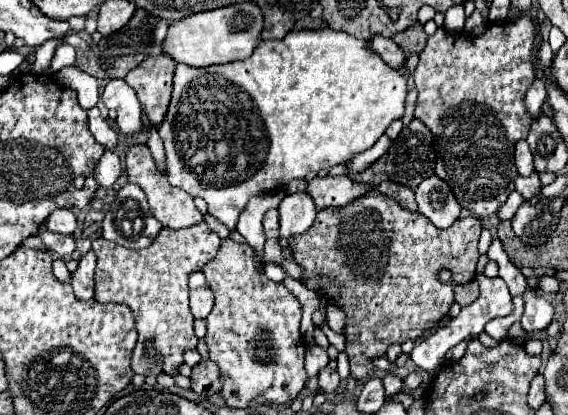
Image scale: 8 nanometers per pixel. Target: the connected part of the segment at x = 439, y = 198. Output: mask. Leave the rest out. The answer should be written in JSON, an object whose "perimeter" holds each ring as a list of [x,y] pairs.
{"perimeter":[[[428,177],[414,189],[414,193],[418,211],[428,217],[438,229],[448,229],[448,225],[452,225],[460,217],[462,207],[440,177]]]}

